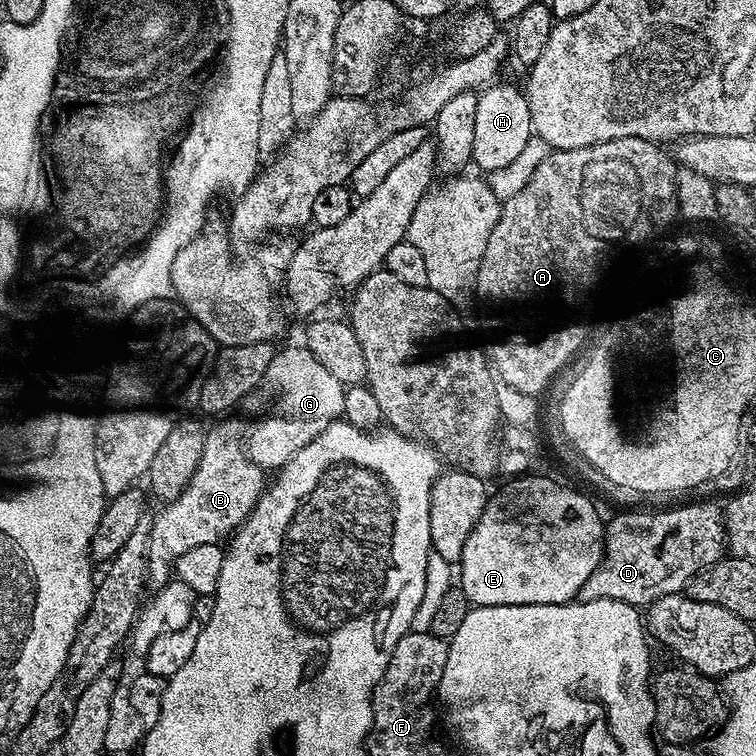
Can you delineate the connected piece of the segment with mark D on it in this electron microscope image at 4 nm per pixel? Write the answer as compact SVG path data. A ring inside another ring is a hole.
M684 502L679 506L669 506L665 512L617 511L620 513L612 521L609 519L604 529L604 557L600 559L598 570L590 574L586 586L582 586L579 599L617 600L647 606L663 596L683 593L703 568L709 568L726 556L726 533L721 509L702 503L706 502Z

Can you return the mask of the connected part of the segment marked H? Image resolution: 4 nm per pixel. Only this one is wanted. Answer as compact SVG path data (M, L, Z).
M493 83L479 93L478 114L474 126L474 146L470 153L476 159L479 171L489 174L514 162L534 133L527 95L508 84Z

